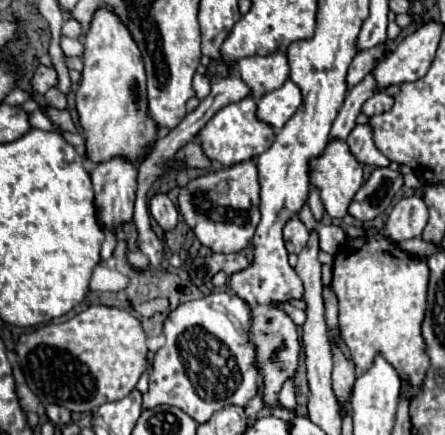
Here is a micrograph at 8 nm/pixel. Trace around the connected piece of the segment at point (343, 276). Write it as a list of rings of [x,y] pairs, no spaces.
[[[370,231],[366,237],[360,239],[346,239],[336,257],[334,257],[334,277],[332,277],[332,291],[338,297],[340,307],[340,337],[348,347],[350,357],[354,357],[354,363],[358,371],[366,371],[374,357],[382,353],[400,373],[400,377],[410,379],[408,397],[412,397],[422,383],[422,373],[426,373],[426,351],[424,341],[420,333],[420,325],[426,311],[426,289],[428,289],[428,265],[424,261],[418,261],[418,257],[408,255],[398,249],[394,241],[386,241],[384,237],[378,237],[378,231]]]

